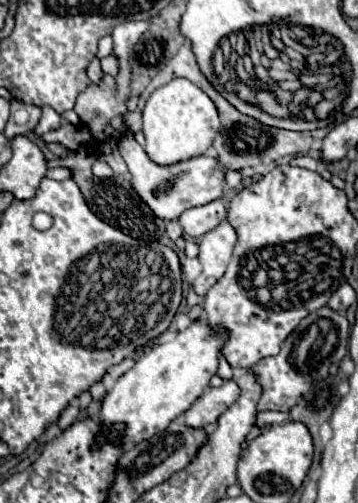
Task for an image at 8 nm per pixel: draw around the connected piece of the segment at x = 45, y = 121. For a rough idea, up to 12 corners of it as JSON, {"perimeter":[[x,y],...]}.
{"perimeter":[[51,107],[42,108],[35,133],[48,133],[60,127],[60,117]]}

